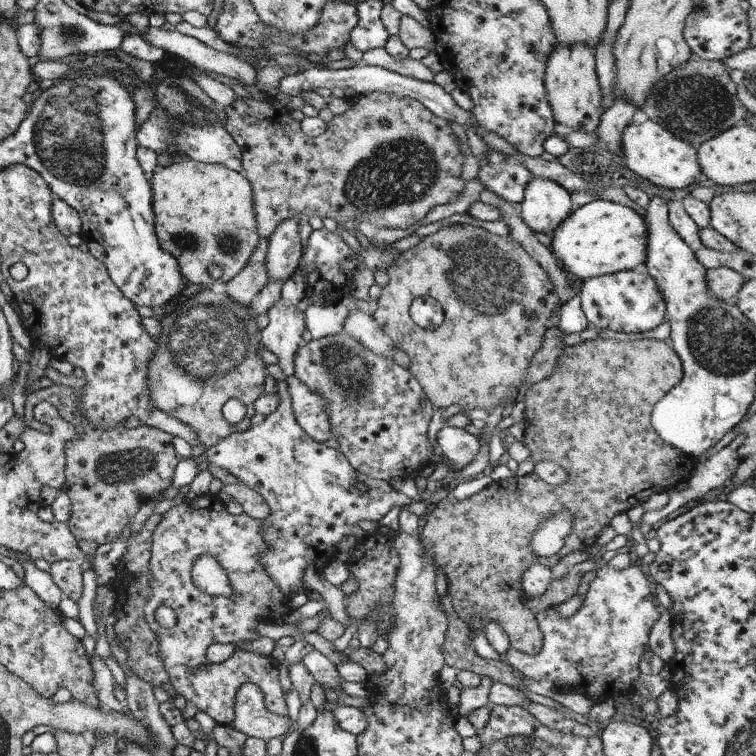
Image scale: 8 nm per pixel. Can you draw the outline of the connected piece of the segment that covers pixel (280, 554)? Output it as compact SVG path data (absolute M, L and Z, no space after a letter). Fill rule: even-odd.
M276 380L274 390L280 396L280 404L272 414L266 416L261 424L251 426L244 432L230 434L228 438L224 438L218 444L206 448L203 458L209 464L228 470L232 476L238 478L248 488L254 489L270 506L272 516L265 518L264 524L262 524L262 532L264 532L262 536L264 536L264 542L268 548L260 556L260 564L264 566L266 574L278 584L278 588L284 596L291 597L293 594L307 590L304 587L304 570L310 564L315 564L316 558L324 558L322 562L326 564L328 558L332 560L337 556L338 544L344 538L354 536L358 540L368 535L358 526L362 520L380 522L381 518L384 518L394 506L409 505L415 500L395 489L390 492L371 489L364 482L358 480L356 470L352 468L340 449L316 442L302 430L294 416L287 382Z

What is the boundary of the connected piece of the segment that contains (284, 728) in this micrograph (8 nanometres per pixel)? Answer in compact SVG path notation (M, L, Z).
M246 683L240 686L235 698L235 721L233 726L247 737L256 737L265 741L285 736L292 726L290 718L274 714L265 707L265 697L256 684Z

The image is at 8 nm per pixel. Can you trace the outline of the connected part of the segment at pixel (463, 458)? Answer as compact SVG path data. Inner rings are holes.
M448 424L441 428L436 438L443 451L443 459L456 472L461 472L470 464L480 448L479 438L469 434L466 429L450 427Z

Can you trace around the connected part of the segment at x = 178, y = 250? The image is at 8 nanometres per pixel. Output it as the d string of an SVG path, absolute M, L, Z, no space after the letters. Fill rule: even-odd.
M190 159L158 168L149 179L159 246L176 258L180 274L187 281L207 286L214 282L227 283L238 275L259 243L252 185L244 173L230 170L222 164L200 163Z

